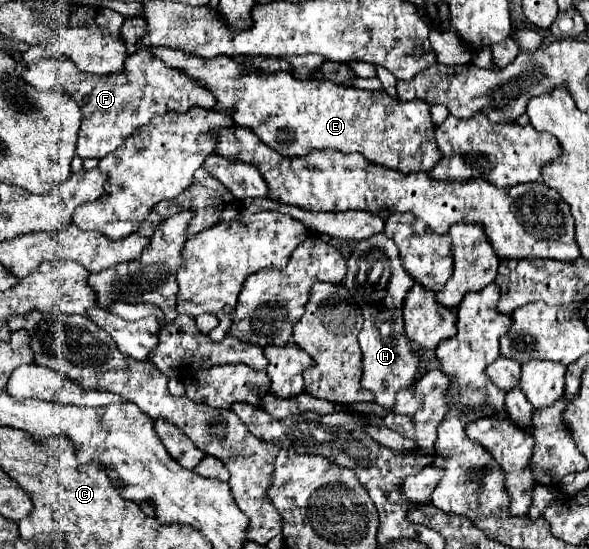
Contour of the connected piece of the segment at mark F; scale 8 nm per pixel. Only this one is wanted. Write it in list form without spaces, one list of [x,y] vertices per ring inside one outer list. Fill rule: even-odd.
[[[141,48],[127,58],[127,68],[121,74],[89,74],[77,70],[77,66],[66,56],[49,58],[41,62],[19,62],[17,74],[35,86],[37,90],[63,88],[83,110],[83,120],[77,138],[77,156],[81,158],[105,158],[113,150],[125,144],[129,134],[145,126],[153,116],[167,112],[185,112],[193,106],[213,108],[215,96],[189,78],[183,70],[169,68],[163,60],[155,58],[149,48]]]

